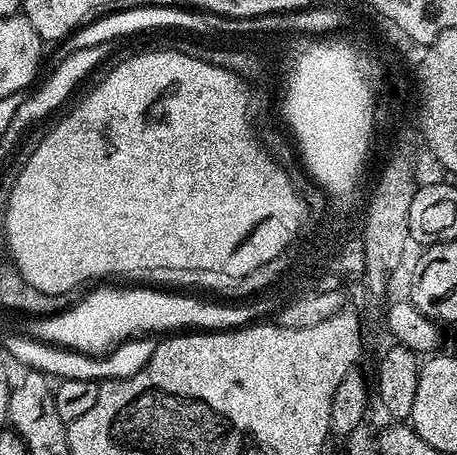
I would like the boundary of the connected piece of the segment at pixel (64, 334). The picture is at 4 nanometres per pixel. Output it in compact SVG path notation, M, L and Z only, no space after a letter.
M124 287L124 289L98 289L61 313L27 316L22 319L24 321L18 329L21 334L39 342L90 356L99 356L123 341L150 334L162 335L187 329L237 330L251 324L255 320L253 319L255 315L256 309L252 305L220 305L210 299L203 303L197 298L188 297L172 299L155 295L147 289Z

